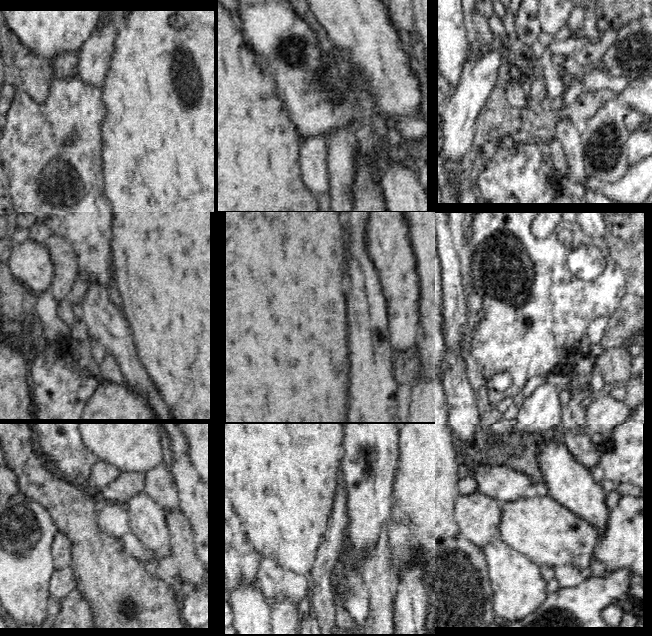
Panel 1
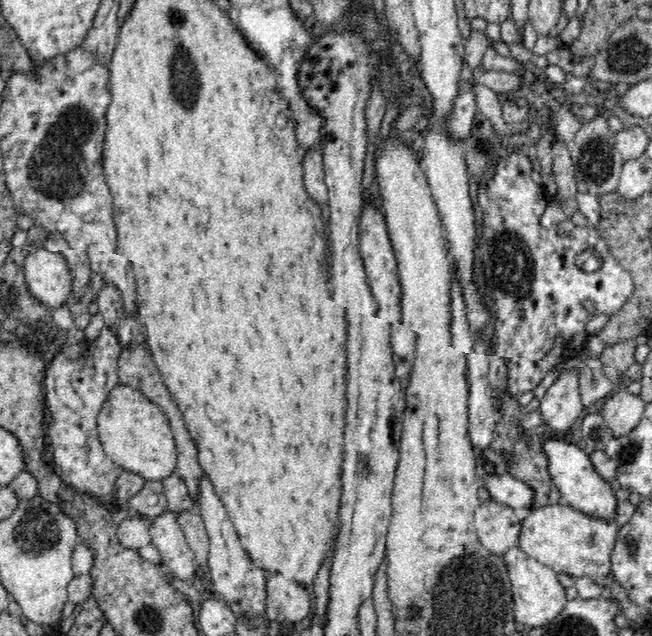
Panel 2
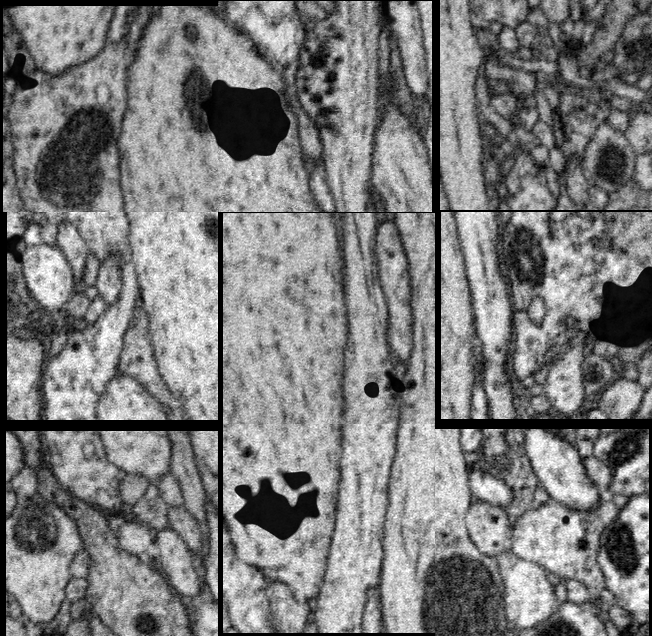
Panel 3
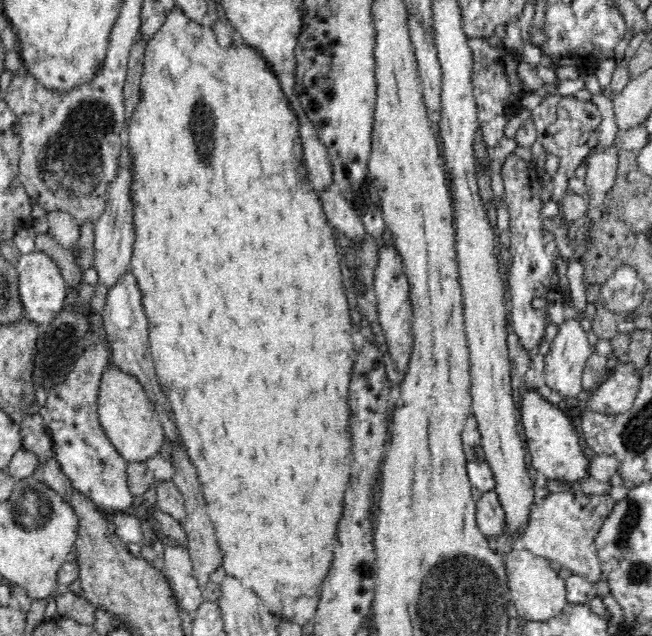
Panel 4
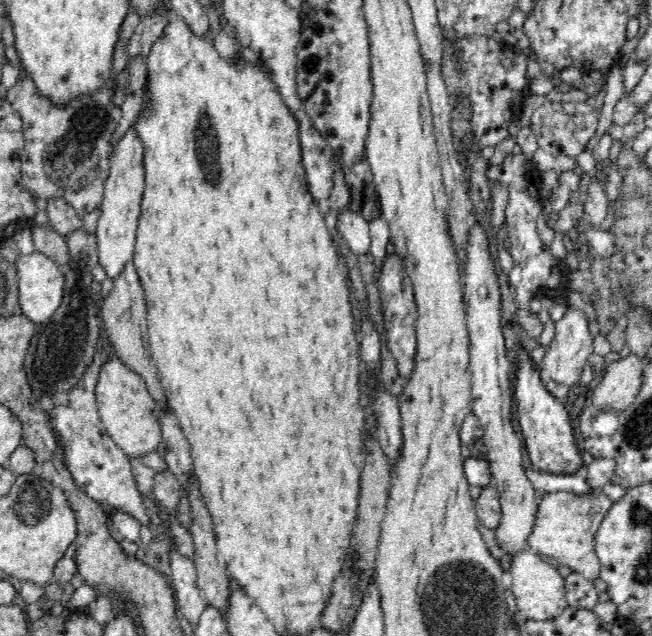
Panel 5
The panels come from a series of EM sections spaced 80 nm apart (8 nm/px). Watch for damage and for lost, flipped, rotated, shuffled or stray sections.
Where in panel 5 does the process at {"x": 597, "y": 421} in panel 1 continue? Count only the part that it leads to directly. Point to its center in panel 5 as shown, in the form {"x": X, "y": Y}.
{"x": 621, "y": 384}

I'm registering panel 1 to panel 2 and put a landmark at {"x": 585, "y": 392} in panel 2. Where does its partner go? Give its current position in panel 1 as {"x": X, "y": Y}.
{"x": 568, "y": 391}

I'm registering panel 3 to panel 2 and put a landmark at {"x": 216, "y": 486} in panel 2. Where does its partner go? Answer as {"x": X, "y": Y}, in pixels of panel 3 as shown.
{"x": 213, "y": 491}

